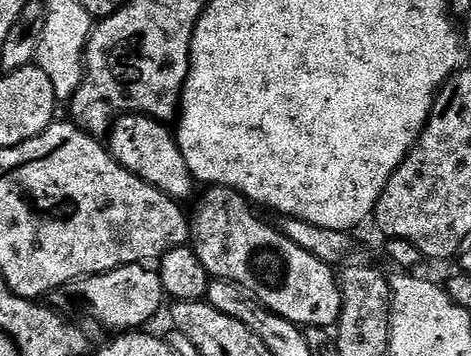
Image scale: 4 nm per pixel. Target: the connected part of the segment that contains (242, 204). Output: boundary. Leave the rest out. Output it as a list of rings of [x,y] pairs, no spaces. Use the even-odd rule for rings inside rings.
[[[212,186],[205,192],[202,199],[197,199],[194,214],[192,210],[188,242],[211,279],[242,287],[274,318],[283,318],[303,328],[333,327],[342,307],[335,267],[316,260],[312,252],[304,252],[285,238],[277,225],[269,226],[258,218],[259,211],[244,195],[223,186]]]

